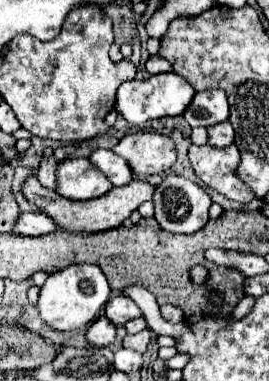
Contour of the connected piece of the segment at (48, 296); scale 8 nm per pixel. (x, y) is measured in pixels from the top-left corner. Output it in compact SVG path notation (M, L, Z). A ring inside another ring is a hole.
M73 264L73 266L67 266L65 270L55 272L47 278L47 282L43 284L41 294L39 294L37 310L39 310L41 320L47 322L51 328L77 330L77 328L89 326L95 320L95 316L99 314L99 310L107 302L109 294L111 294L109 282L99 266Z

